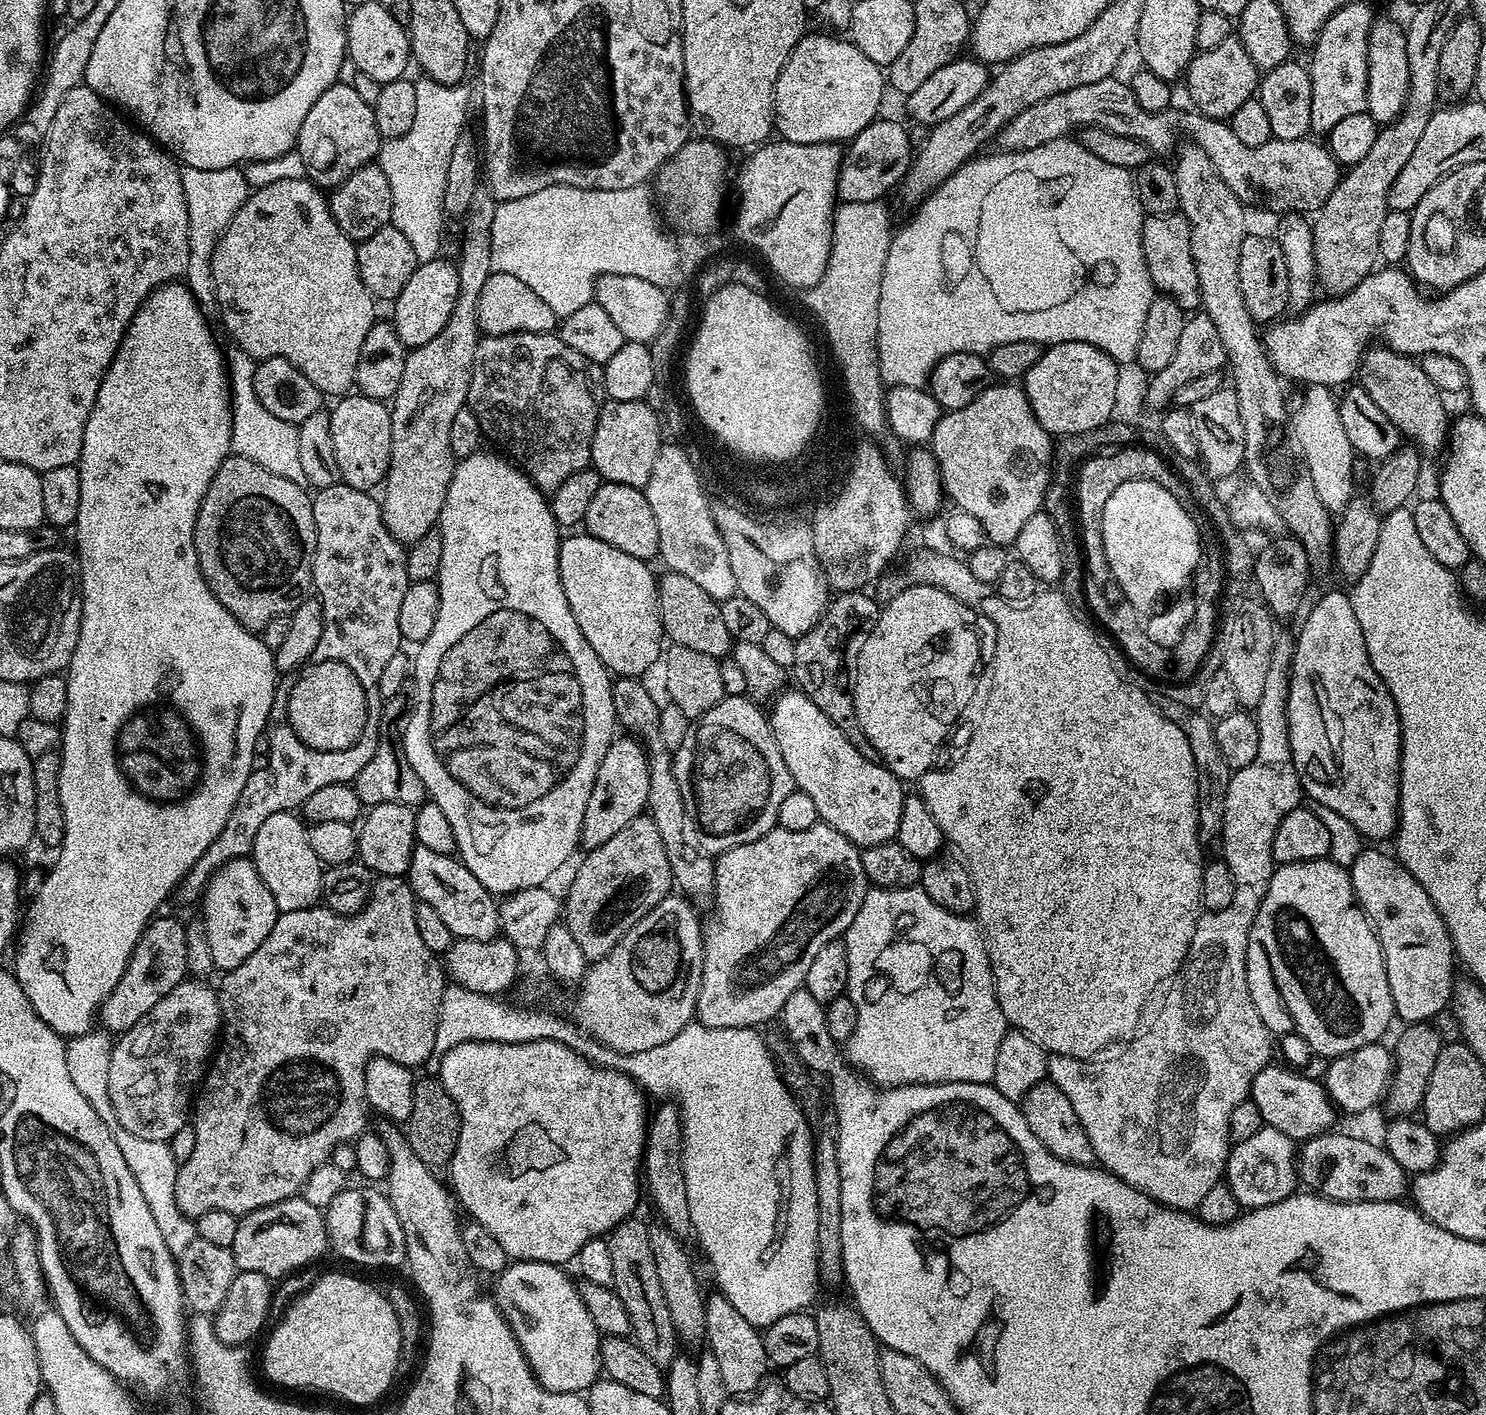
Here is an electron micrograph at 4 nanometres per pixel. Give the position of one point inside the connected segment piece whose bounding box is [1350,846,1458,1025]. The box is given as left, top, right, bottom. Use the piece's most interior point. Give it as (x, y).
(1418, 954)

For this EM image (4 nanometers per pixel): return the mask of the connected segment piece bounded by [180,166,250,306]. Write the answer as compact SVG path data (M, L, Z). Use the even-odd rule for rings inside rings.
M184 166L180 169L182 190L186 194L188 241L190 242L190 258L184 276L189 290L196 295L196 300L201 306L211 305L216 294L212 273L214 246L224 233L224 228L234 218L234 214L238 214L240 207L248 201L250 185L240 171L239 167L202 170Z

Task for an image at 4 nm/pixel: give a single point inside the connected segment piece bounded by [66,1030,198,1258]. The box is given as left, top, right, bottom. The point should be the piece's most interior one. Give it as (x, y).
(153, 1164)

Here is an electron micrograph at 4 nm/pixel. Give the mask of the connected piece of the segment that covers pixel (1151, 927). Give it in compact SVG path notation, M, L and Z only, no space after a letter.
M1060 590L1041 591L1027 604L1009 604L998 594L993 594L990 598L983 600L978 608L981 613L984 611L988 615L989 622L996 627L996 661L992 664L992 689L988 692L988 701L985 702L984 713L980 716L981 724L977 726L972 741L965 746L960 760L954 761L949 768L944 768L941 772L939 770L927 772L918 782L918 794L924 799L924 804L930 810L930 814L934 814L934 822L938 822L945 841L957 848L955 851L959 853L964 863L968 865L969 872L972 873L972 881L976 887L974 912L986 937L988 960L992 964L992 977L996 983L998 1006L1002 1006L1002 1014L1007 1018L1009 1025L1015 1031L1026 1033L1031 1040L1043 1046L1045 1052L1053 1056L1090 1060L1099 1057L1103 1053L1100 1051L1110 1047L1115 1040L1125 1039L1124 1041L1127 1041L1141 1027L1140 1015L1149 1007L1144 996L1148 996L1148 992L1152 992L1152 984L1156 984L1156 980L1168 976L1168 972L1172 972L1172 968L1176 968L1176 960L1181 961L1185 958L1188 936L1192 933L1192 916L1196 916L1196 888L1202 888L1202 874L1206 863L1206 852L1202 847L1198 830L1198 806L1196 805L1198 802L1198 778L1194 766L1194 754L1190 750L1190 742L1186 742L1186 734L1182 734L1180 727L1174 724L1170 718L1164 716L1155 699L1151 700L1142 689L1135 688L1136 684L1133 681L1113 678L1112 674L1117 665L1112 660L1109 649L1100 645L1099 638L1092 633L1093 625L1091 623L1088 625L1082 617L1076 616L1077 609Z

